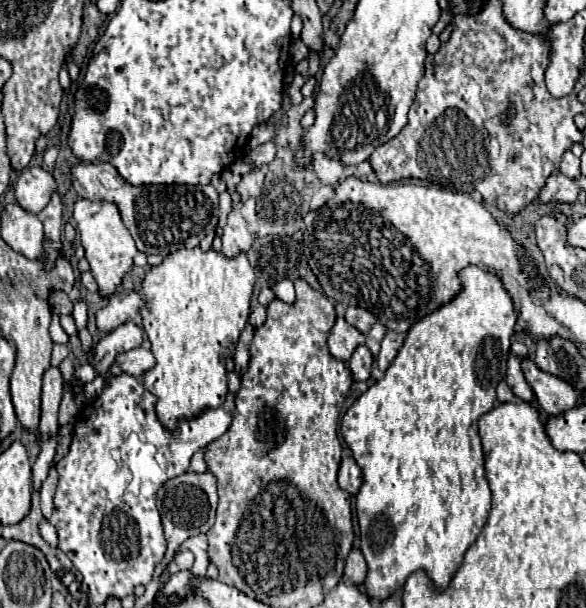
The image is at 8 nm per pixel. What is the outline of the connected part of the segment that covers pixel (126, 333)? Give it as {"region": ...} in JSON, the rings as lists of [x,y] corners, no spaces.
{"region":[[[128,321],[120,327],[116,327],[114,331],[110,331],[106,337],[102,337],[96,345],[96,355],[94,355],[94,369],[98,371],[98,375],[106,375],[110,365],[114,363],[118,353],[136,349],[142,345],[144,339],[144,331],[142,325]]]}

